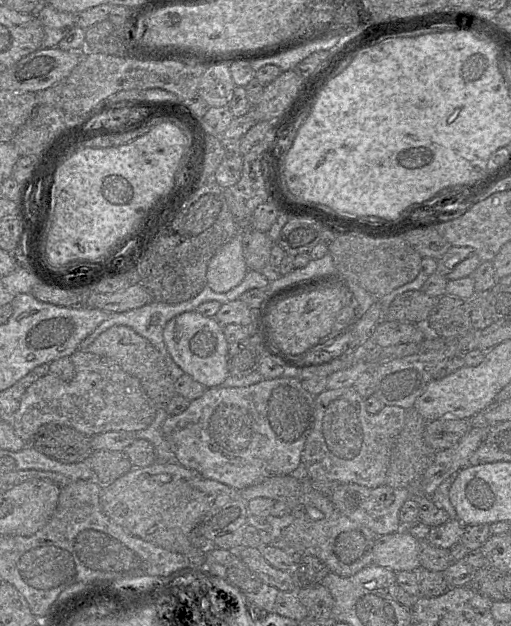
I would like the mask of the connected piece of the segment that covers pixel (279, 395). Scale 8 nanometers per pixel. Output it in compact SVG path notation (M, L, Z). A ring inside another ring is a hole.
M290 372L246 387L211 387L201 397L190 401L184 412L169 416L162 425L162 435L178 464L241 491L270 476L290 476L299 466L306 439L313 428L315 397Z

